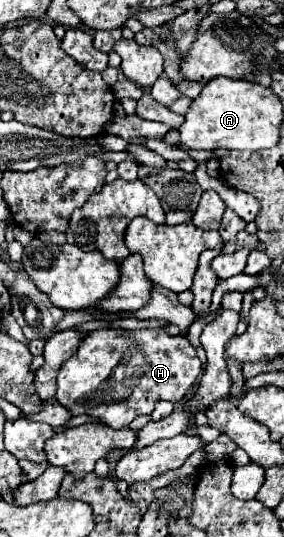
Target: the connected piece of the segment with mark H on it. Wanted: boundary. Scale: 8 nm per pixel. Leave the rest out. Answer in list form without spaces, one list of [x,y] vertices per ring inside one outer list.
[[[97,329],[85,335],[79,351],[67,359],[57,375],[57,395],[55,399],[69,409],[73,415],[93,415],[103,419],[113,429],[129,427],[131,421],[139,415],[151,415],[157,401],[177,403],[187,395],[189,387],[197,381],[201,373],[201,361],[197,357],[195,347],[187,341],[187,337],[173,337],[165,329]]]

